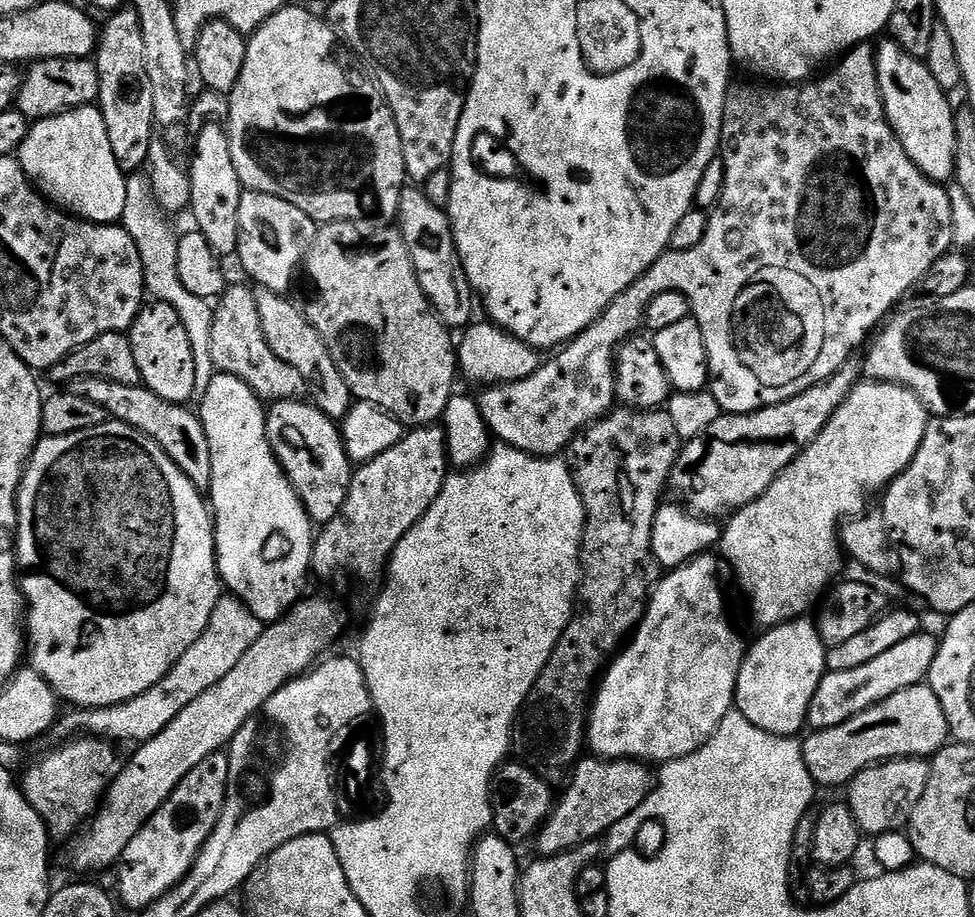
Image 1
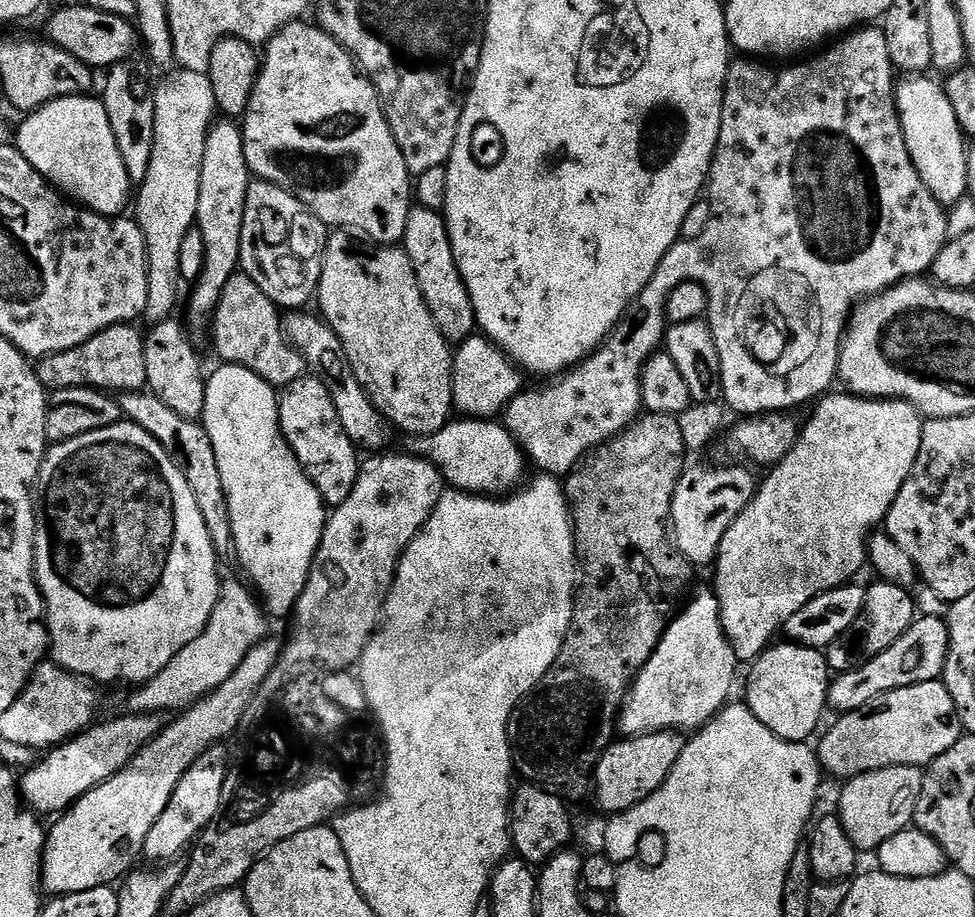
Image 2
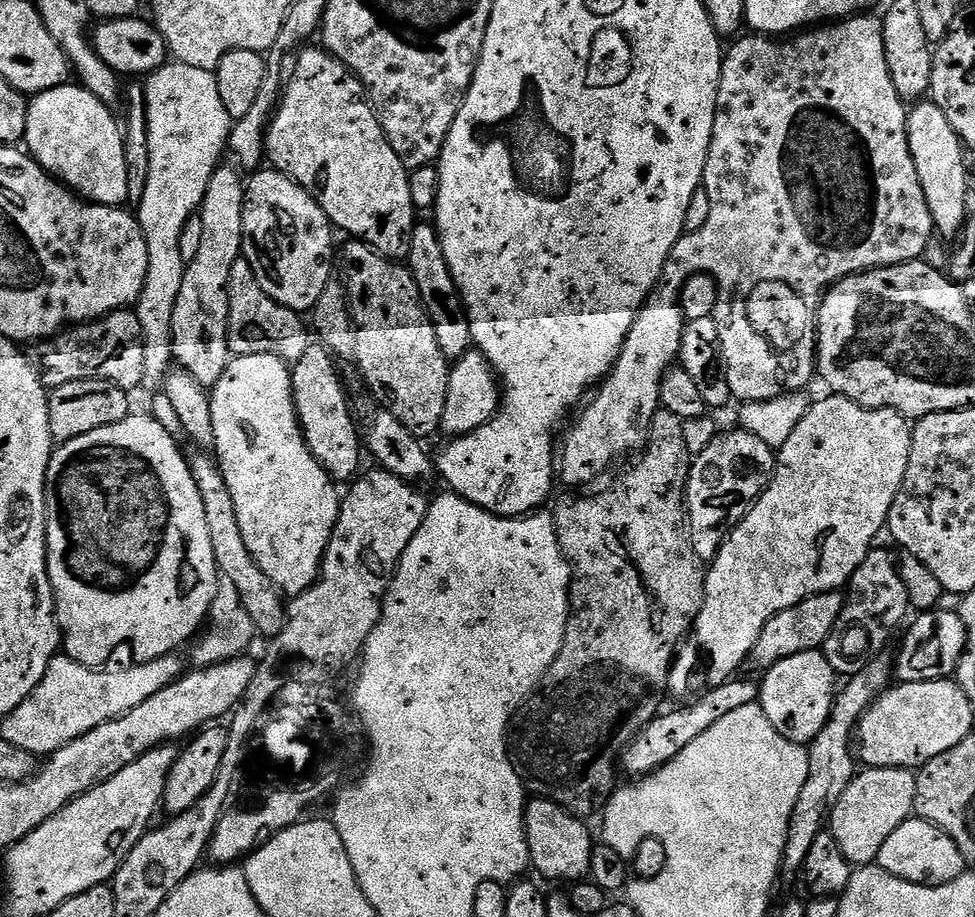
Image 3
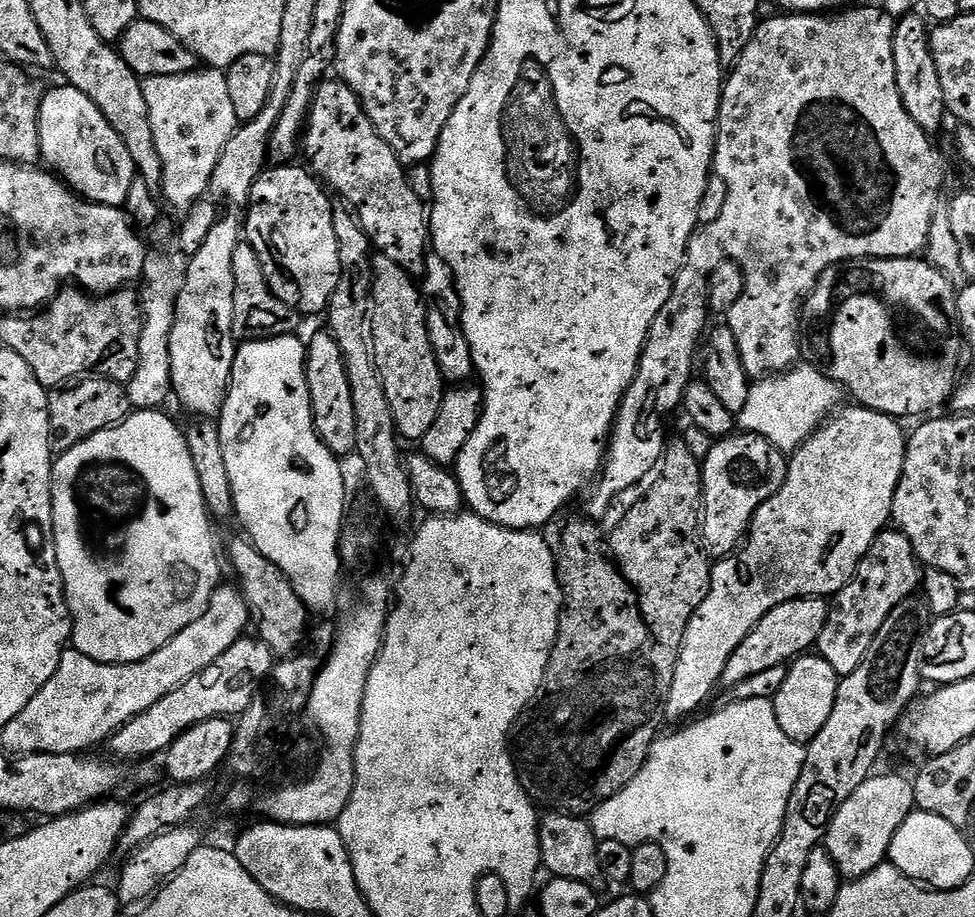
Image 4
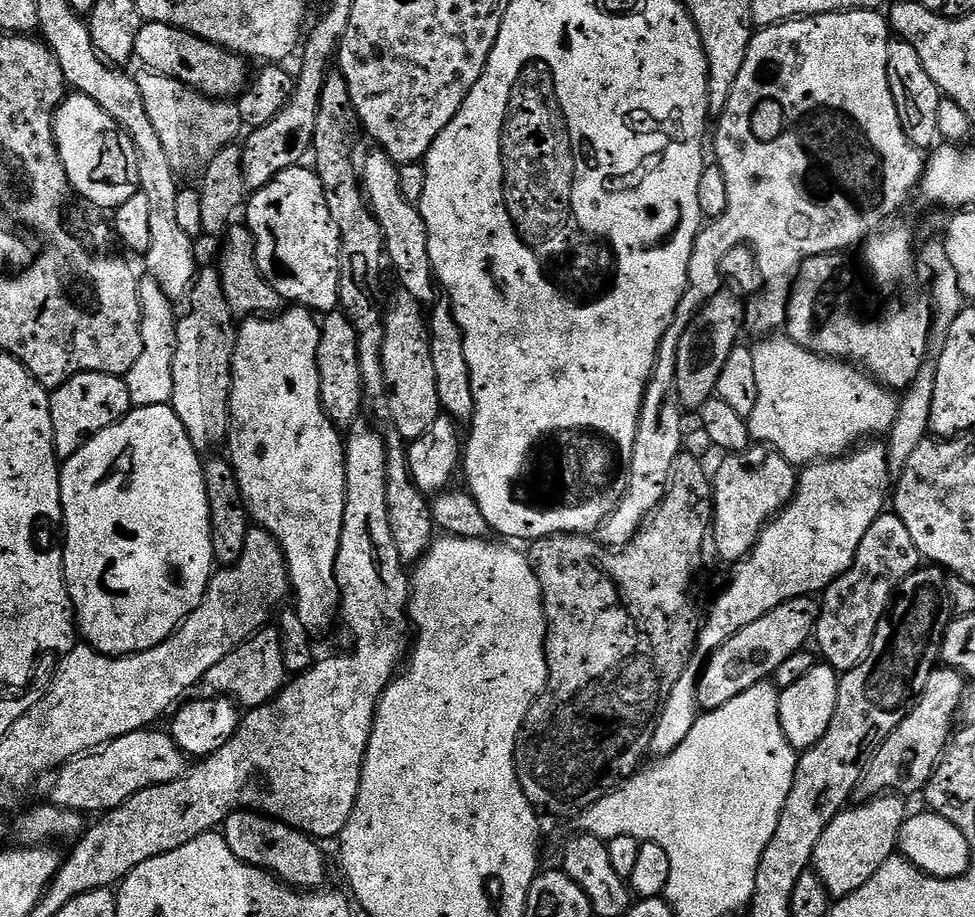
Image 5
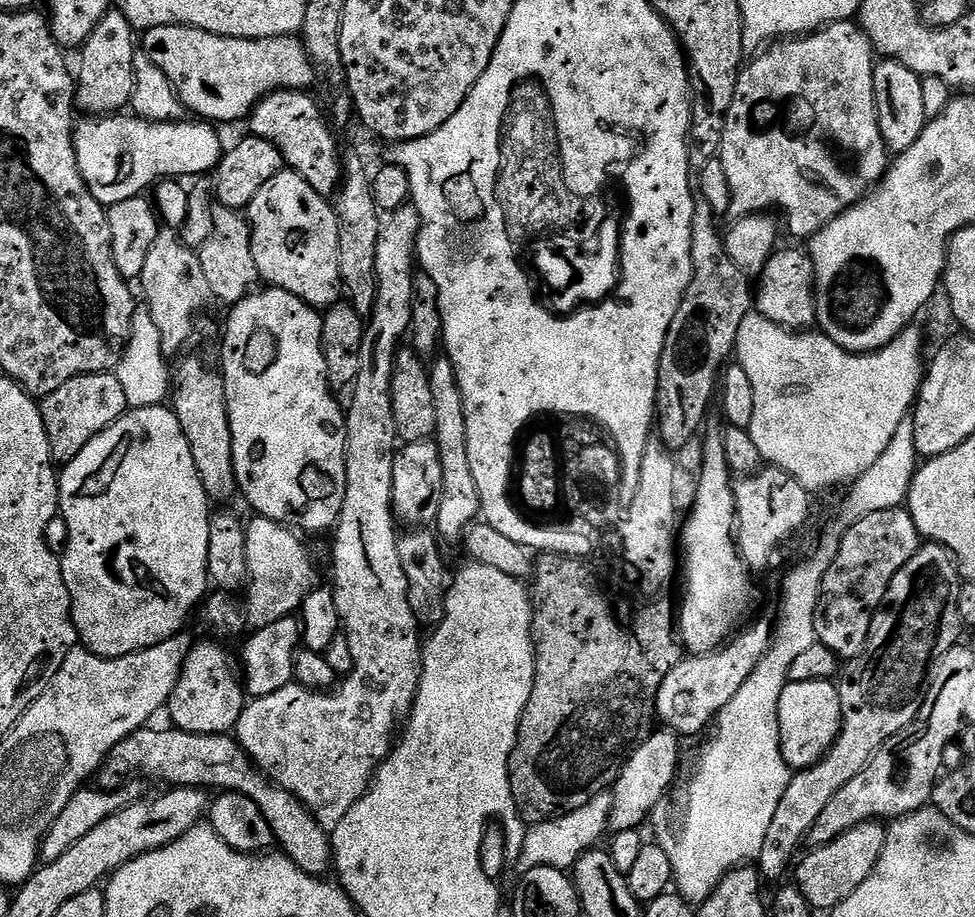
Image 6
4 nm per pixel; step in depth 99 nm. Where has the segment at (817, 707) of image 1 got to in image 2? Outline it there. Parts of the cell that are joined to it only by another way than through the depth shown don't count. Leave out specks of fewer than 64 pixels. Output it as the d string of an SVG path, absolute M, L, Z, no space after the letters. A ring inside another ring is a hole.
M920 616L908 627L906 634L902 634L902 638L890 646L890 650L882 650L878 658L866 662L866 666L858 670L839 673L828 686L828 708L836 711L836 714L853 712L866 702L878 698L881 692L939 680L943 677L947 657L947 623L938 617Z

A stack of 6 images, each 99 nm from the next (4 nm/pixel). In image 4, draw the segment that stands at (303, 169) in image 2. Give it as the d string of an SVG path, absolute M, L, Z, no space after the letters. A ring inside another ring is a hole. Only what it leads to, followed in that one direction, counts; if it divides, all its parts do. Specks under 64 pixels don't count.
M328 78L317 88L316 97L312 99L312 109L308 111L308 123L302 137L302 152L303 155L308 155L307 163L311 171L333 193L336 191L345 200L341 201L354 213L373 249L379 255L390 258L390 262L405 268L409 274L423 273L424 257L430 252L430 220L426 215L425 201L420 200L414 190L410 190L405 165L400 163L394 150L390 150L390 146L386 146L383 138L376 133L370 118L360 105L360 99L343 80Z

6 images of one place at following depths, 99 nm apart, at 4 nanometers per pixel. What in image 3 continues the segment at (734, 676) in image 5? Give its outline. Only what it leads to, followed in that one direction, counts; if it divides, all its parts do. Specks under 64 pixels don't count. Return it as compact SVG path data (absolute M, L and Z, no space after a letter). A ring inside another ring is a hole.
M843 591L818 594L814 598L806 598L806 602L798 602L798 606L790 606L790 610L782 610L770 622L766 622L766 630L762 630L762 638L748 655L747 667L753 668L757 674L774 667L782 658L790 658L799 652L817 651L826 642L826 638L834 630L838 618L844 609L846 599Z

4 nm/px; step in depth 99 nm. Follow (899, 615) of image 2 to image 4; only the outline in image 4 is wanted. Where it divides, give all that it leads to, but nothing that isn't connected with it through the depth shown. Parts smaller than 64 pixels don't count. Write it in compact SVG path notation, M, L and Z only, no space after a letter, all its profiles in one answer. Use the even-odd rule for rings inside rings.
M899 530L880 532L874 538L870 550L866 550L848 585L836 593L834 603L828 609L826 626L822 626L822 634L818 638L815 651L826 662L830 662L830 666L834 666L837 677L854 674L862 658L866 658L870 642L878 638L882 622L890 618L892 611L903 600L913 599L921 584L922 565L916 558L914 546L910 546L910 538L903 536Z

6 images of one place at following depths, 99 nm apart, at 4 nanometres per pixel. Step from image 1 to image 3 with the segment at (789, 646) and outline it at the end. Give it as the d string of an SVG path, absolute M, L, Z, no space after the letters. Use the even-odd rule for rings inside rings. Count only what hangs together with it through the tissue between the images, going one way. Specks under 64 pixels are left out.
M817 650L782 658L782 662L763 673L759 685L758 703L766 718L770 718L770 726L774 726L782 738L808 746L830 718L838 691L838 677L830 662L826 662L823 651Z

